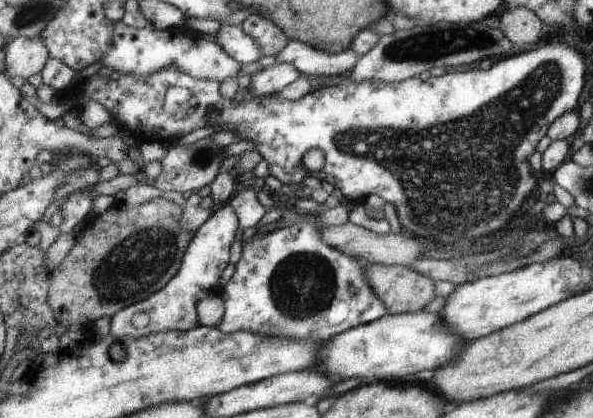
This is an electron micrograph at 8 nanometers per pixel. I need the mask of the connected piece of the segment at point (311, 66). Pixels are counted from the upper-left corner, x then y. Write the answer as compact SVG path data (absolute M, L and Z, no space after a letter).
M290 40L276 55L276 64L290 63L306 77L314 75L339 75L352 70L361 56L352 50L330 54L306 45L302 41Z

